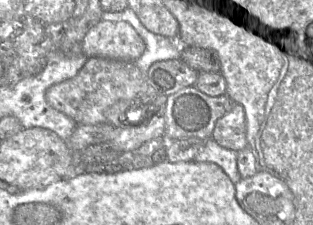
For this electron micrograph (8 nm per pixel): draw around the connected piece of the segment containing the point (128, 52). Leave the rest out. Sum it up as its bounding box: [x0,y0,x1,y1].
[82,20,145,62]

